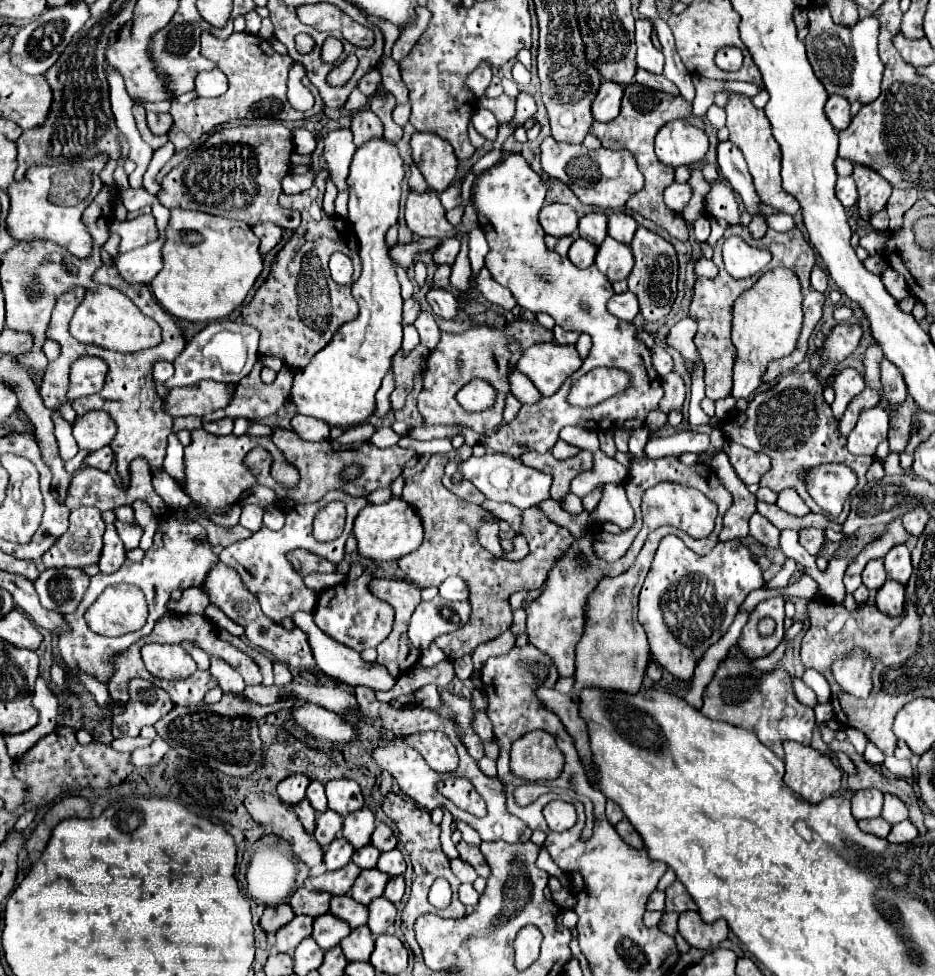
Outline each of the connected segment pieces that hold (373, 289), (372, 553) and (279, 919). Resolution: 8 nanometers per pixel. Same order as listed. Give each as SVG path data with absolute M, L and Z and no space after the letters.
M371 138L357 148L347 184L349 222L357 236L363 264L359 280L351 284L353 298L359 304L359 316L341 326L331 342L311 358L309 366L295 372L293 388L289 394L289 400L299 414L319 418L329 426L357 426L373 414L375 392L391 368L391 358L397 354L403 342L401 284L397 280L397 272L385 240L385 232L397 222L403 178L405 168L403 158L399 156L399 148L389 146L385 138Z
M391 498L381 506L367 504L355 518L353 536L357 540L357 552L361 558L369 558L373 562L391 562L419 548L423 540L423 526L419 516L407 502L403 502L401 498Z
M279 904L279 906L269 906L265 908L263 916L261 916L261 928L267 934L275 934L281 926L285 926L287 922L291 922L295 918L293 910L289 904Z

